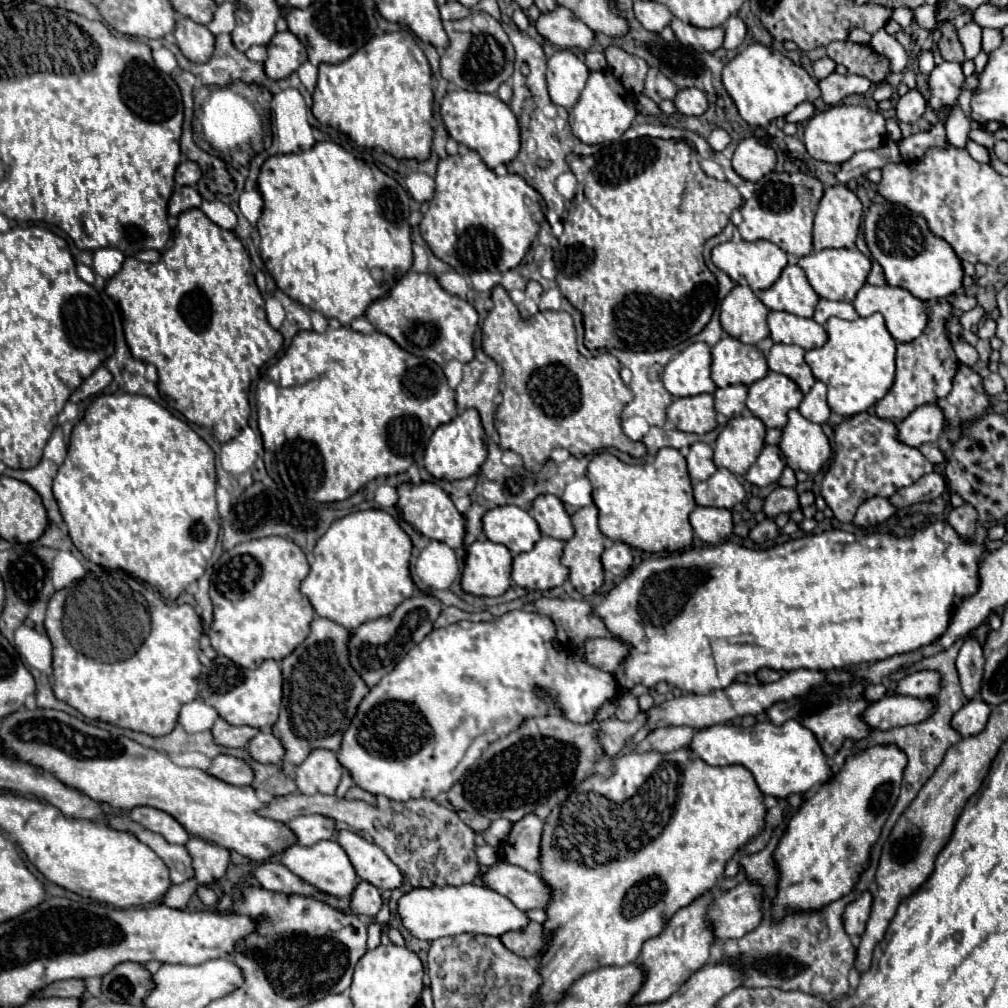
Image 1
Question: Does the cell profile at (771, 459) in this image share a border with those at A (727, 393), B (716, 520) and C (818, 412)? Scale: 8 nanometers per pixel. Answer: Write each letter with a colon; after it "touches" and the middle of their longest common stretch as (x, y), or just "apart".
A: apart
B: apart
C: apart

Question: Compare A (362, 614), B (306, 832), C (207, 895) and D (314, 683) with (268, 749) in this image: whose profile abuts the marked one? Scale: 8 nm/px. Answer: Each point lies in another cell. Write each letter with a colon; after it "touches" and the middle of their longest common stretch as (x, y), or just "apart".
A: apart
B: apart
C: apart
D: touches (280, 745)

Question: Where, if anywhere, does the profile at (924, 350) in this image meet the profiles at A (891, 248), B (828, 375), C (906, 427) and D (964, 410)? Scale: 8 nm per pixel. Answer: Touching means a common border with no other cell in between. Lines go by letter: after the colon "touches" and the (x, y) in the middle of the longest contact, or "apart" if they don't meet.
A: touches (934, 299)
B: touches (893, 377)
C: touches (914, 409)
D: touches (951, 386)

